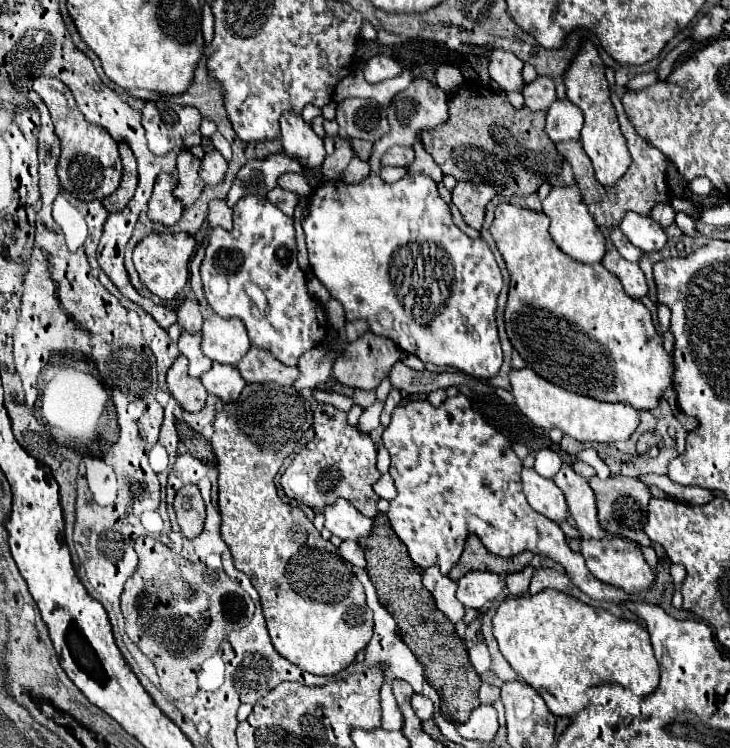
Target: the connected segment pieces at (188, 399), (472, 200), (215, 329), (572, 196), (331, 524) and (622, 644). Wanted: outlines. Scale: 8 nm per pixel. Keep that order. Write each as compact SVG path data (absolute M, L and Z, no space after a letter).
M178 356L172 368L166 374L166 384L170 394L180 402L180 406L188 412L198 412L206 404L206 388L198 378L188 374L186 356Z
M458 182L452 190L452 202L464 216L464 220L480 230L484 224L486 204L496 196L494 188L488 184L470 184L470 182Z
M218 314L206 316L202 334L202 352L214 362L236 366L250 350L248 334L240 320L222 320Z
M576 186L552 188L546 200L542 200L542 208L544 208L544 214L550 218L550 236L564 254L584 264L594 264L602 260L606 252L606 240L598 230L598 226L594 224L592 216L586 212Z
M338 500L338 504L326 508L326 510L324 510L324 516L326 516L326 524L324 524L324 526L326 526L334 536L338 536L338 538L342 538L342 540L346 540L346 538L358 540L358 538L362 538L362 536L368 536L368 534L372 532L372 524L374 524L372 518L362 516L362 514L360 514L350 502L346 502L346 500Z
M546 590L538 596L522 596L502 602L492 618L492 630L500 652L516 670L518 678L530 684L544 698L548 710L554 716L568 717L571 722L572 716L590 704L590 698L586 696L588 688L600 684L618 684L632 690L636 696L648 696L656 690L660 680L660 664L654 658L650 634L644 630L644 626L632 620L616 618L604 608L592 608L562 592Z

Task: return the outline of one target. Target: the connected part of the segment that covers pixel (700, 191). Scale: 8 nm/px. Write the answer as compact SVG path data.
M694 178L694 180L688 184L688 188L690 188L692 194L696 194L696 196L708 196L710 190L712 190L712 182L710 182L708 178Z

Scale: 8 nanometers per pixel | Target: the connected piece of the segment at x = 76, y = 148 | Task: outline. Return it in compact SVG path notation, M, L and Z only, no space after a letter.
M40 76L34 80L34 92L44 100L52 114L52 122L56 126L56 134L62 144L62 154L58 162L58 178L64 190L70 194L78 196L84 202L92 200L102 200L110 196L122 178L122 166L120 166L120 154L118 154L118 144L112 140L112 136L104 130L98 128L96 124L86 122L82 112L76 106L76 100L70 92L70 88L60 82L54 76Z

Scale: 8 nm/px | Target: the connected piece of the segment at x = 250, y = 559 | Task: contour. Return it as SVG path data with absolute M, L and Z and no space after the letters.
M276 382L246 384L242 396L232 404L224 404L224 410L216 414L212 448L216 452L218 470L220 534L232 552L234 566L250 576L252 586L260 594L260 604L274 648L302 670L330 676L352 664L356 654L370 642L372 612L366 608L364 586L356 578L352 564L340 556L340 550L334 544L320 536L300 508L284 504L276 494L274 476L286 456L296 450L310 426L312 406L302 392Z

